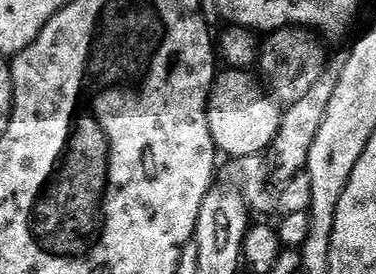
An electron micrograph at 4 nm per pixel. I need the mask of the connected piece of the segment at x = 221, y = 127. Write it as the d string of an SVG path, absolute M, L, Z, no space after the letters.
M228 68L225 71L225 74L223 71L217 77L208 103L210 132L216 142L217 151L221 155L229 154L227 157L232 160L263 155L276 141L276 133L282 117L281 107L269 97L263 85L260 87L248 75L247 69Z

